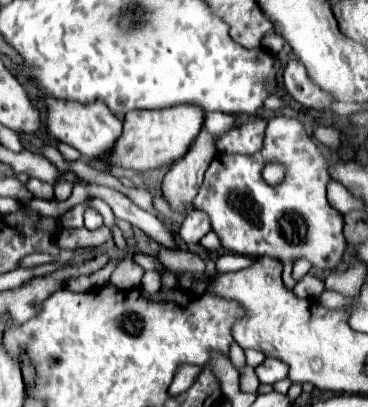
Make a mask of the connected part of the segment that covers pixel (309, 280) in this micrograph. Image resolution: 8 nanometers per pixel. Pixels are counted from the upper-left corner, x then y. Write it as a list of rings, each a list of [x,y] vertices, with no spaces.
[[[307,274],[301,282],[297,282],[297,286],[295,286],[295,290],[293,290],[293,294],[297,296],[297,298],[307,298],[307,300],[317,300],[319,296],[321,296],[321,292],[325,290],[325,286],[323,286],[323,282],[319,280],[319,278],[315,278],[315,276],[311,276],[311,274]]]

